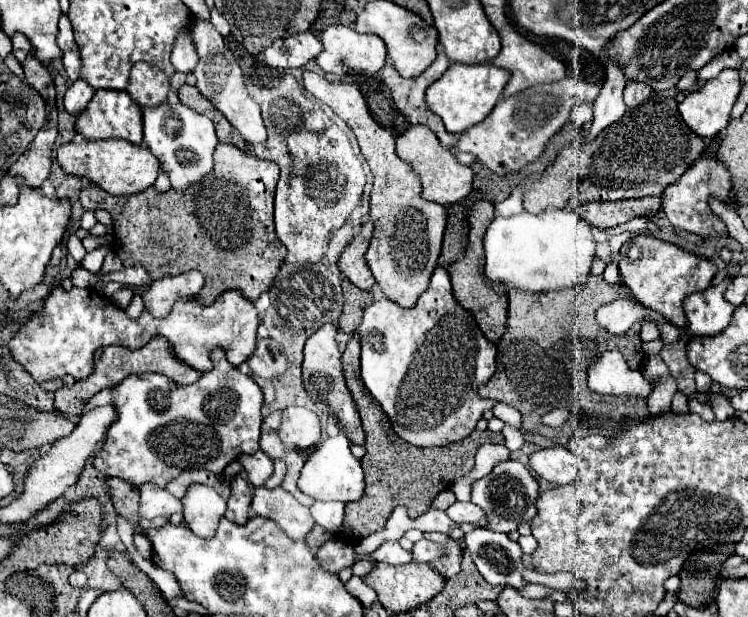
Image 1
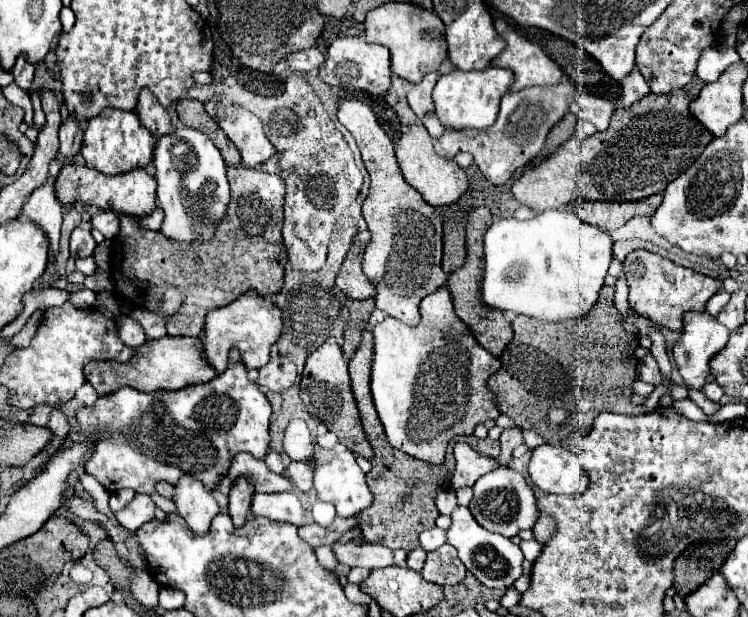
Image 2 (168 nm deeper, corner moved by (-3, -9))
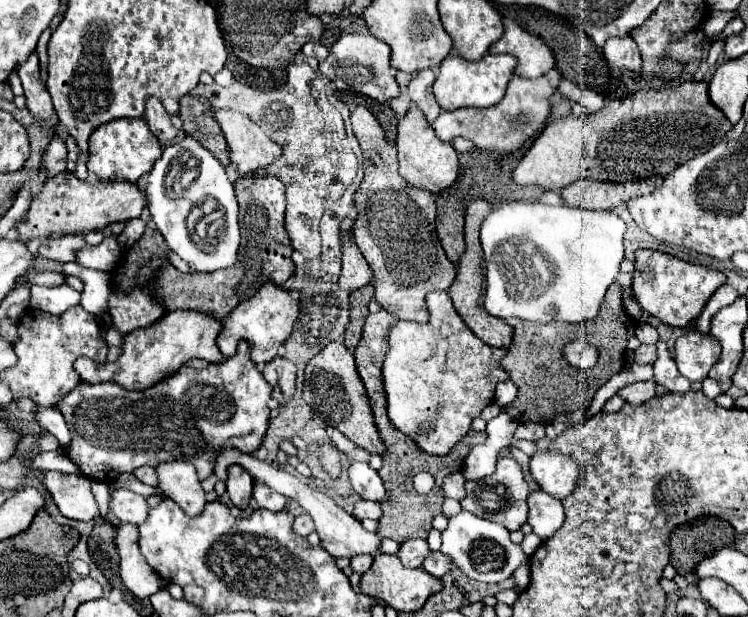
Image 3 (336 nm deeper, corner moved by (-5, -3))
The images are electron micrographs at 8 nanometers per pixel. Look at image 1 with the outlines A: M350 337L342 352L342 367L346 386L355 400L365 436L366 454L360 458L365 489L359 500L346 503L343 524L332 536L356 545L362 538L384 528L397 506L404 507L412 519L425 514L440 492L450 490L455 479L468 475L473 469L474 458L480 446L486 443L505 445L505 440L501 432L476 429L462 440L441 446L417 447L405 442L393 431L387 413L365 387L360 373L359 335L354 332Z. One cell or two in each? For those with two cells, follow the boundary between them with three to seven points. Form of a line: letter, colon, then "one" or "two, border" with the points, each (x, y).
A: one

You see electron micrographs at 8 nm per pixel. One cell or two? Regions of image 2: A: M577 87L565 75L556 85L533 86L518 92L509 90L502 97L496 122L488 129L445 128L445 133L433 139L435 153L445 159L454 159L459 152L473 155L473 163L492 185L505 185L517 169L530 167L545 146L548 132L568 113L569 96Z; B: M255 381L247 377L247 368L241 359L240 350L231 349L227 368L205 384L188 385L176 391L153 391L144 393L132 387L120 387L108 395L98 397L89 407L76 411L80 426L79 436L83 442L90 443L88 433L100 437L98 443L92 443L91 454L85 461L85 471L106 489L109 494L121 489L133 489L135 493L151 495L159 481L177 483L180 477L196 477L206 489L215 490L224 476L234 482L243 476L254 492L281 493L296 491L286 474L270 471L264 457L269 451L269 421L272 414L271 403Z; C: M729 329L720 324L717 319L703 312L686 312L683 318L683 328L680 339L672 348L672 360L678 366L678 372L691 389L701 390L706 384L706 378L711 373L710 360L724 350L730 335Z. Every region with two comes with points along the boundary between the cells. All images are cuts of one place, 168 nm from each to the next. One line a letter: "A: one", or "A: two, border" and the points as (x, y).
A: one
B: two, border (262, 459), (245, 451), (238, 452), (231, 459), (227, 474)
C: one

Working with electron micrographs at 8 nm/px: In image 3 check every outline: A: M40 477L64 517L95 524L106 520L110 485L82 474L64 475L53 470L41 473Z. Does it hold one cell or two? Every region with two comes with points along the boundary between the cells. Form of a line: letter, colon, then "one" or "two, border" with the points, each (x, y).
A: two, border (91, 480), (90, 487), (93, 496), (96, 499), (100, 514), (105, 519)

